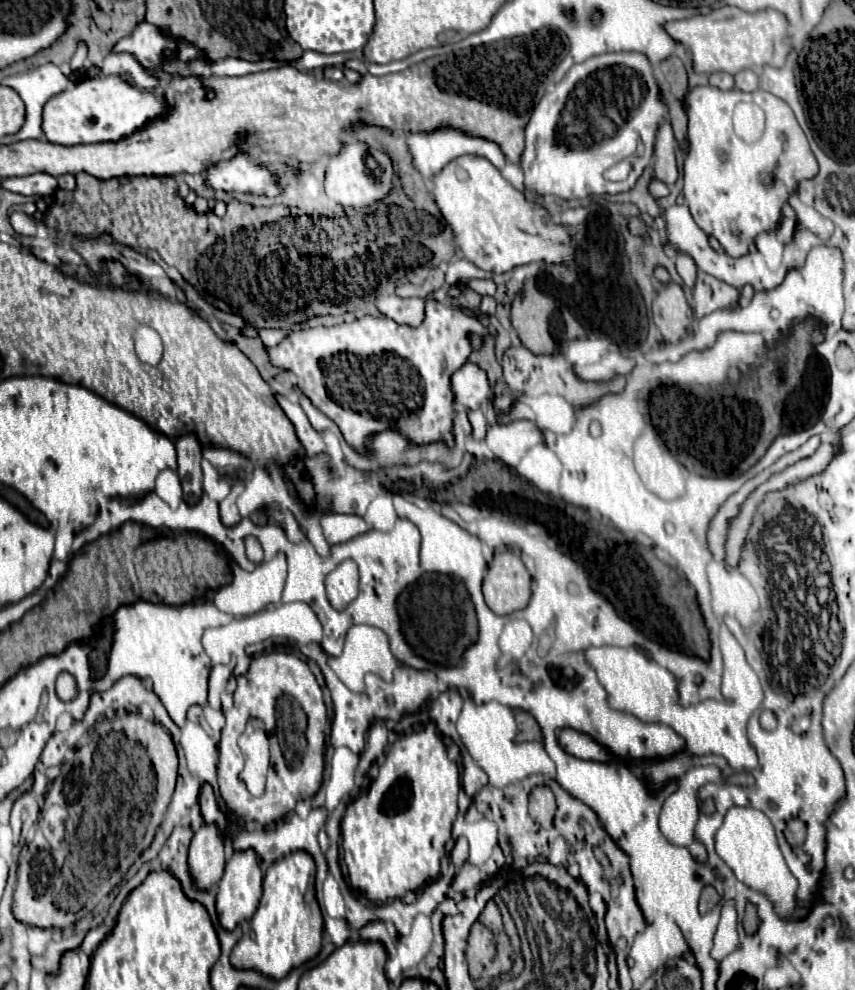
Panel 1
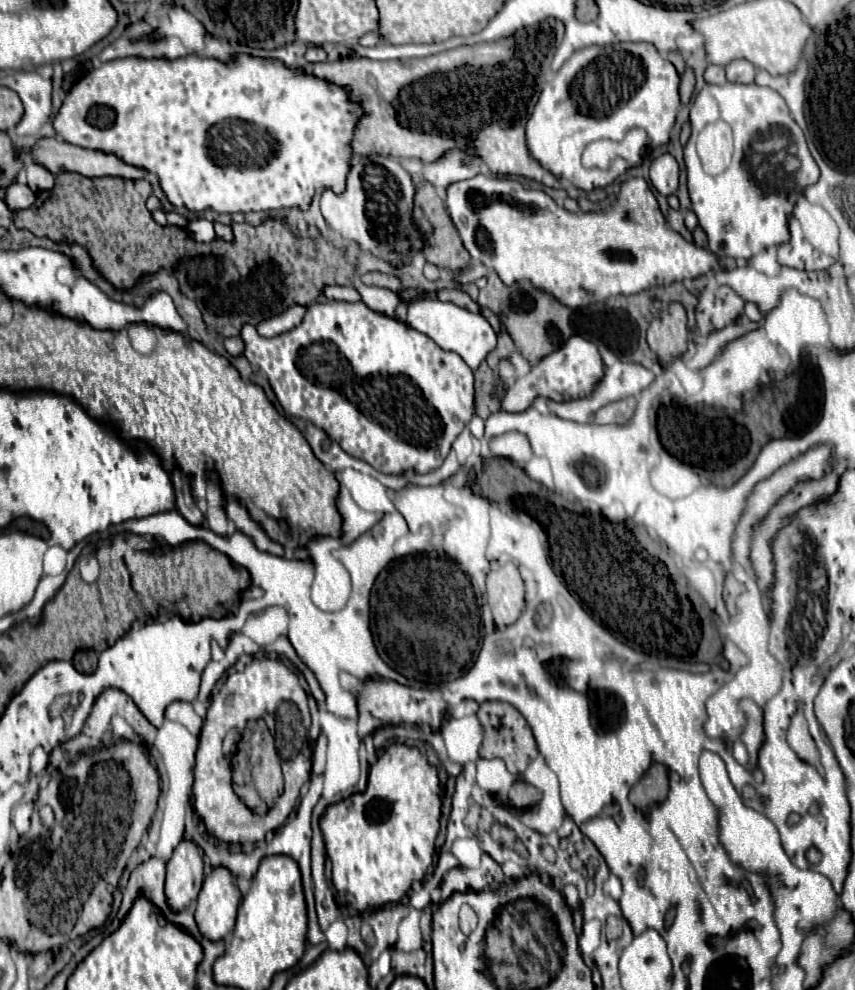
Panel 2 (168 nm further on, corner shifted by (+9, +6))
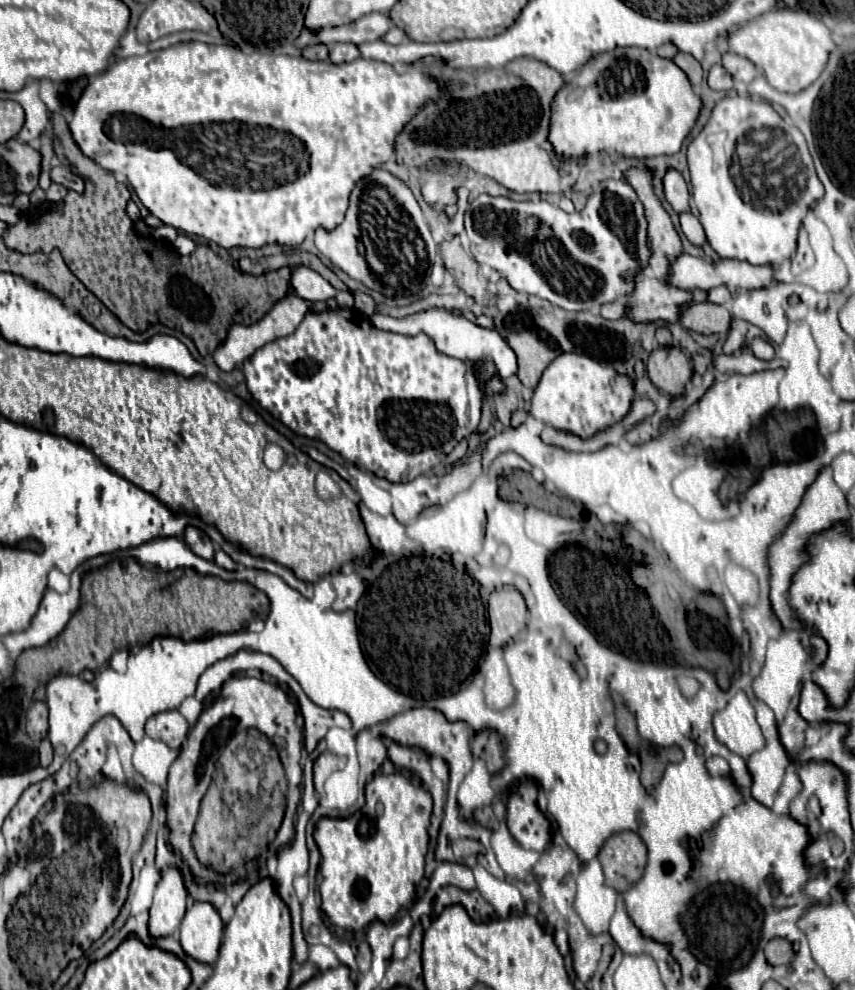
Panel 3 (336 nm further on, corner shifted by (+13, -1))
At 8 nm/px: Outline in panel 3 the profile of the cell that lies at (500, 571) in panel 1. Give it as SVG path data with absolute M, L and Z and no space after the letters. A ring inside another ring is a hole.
M507 589L505 593L497 595L499 605L489 605L489 645L501 647L505 645L513 635L517 635L527 621L527 609L525 601L519 591Z

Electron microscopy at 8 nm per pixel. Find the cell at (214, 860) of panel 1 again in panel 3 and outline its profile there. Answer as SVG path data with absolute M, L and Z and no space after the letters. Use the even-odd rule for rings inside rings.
M167 869L161 873L161 881L157 883L153 905L149 909L149 935L151 937L171 937L177 935L179 923L185 915L185 903L187 903L187 891L183 885L183 877L177 869Z

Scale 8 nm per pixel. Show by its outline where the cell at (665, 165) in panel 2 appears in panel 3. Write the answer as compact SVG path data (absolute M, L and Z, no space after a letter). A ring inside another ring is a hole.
M669 171L665 175L665 179L663 179L663 185L665 185L665 197L667 197L667 201L671 203L671 207L677 213L683 213L683 211L691 209L691 205L689 205L689 189L687 189L687 183L681 177L681 173Z

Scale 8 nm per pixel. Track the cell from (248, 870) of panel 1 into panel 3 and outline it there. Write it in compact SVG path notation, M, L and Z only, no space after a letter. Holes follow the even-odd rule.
M191 905L181 921L179 931L179 943L189 957L199 959L199 963L215 965L223 937L223 921L213 905Z

